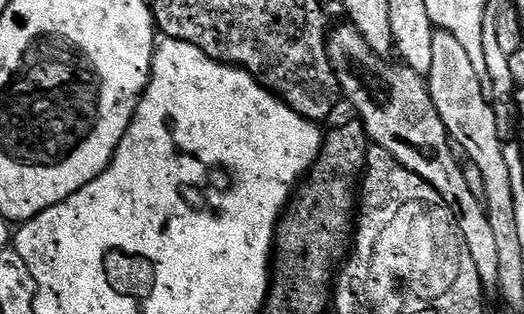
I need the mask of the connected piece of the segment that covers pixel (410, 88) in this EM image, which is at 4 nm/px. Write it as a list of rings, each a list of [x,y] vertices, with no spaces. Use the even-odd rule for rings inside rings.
[[[343,24],[337,29],[335,26],[328,35],[328,58],[336,72],[343,100],[349,101],[356,108],[355,116],[364,124],[372,145],[390,151],[390,155],[394,155],[402,167],[426,179],[426,183],[430,183],[430,187],[442,195],[458,219],[458,227],[466,239],[466,247],[470,247],[470,256],[474,258],[474,267],[478,267],[481,283],[485,290],[495,290],[498,286],[496,236],[490,228],[483,200],[478,196],[477,190],[476,193],[472,190],[467,175],[460,170],[460,165],[452,154],[453,142],[438,115],[438,107],[434,107],[427,80],[415,73],[410,66],[375,53],[370,43],[362,39],[352,24]]]

